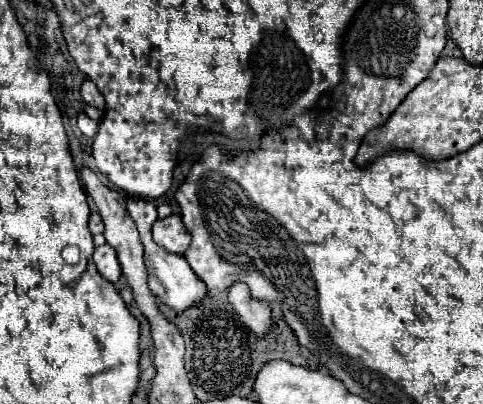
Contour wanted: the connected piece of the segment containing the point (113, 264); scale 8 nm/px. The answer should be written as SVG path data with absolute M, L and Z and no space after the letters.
M103 244L99 248L95 248L93 252L93 262L99 270L99 274L103 278L107 278L109 282L117 284L121 278L121 268L119 268L119 260L115 256L115 250L109 244Z

